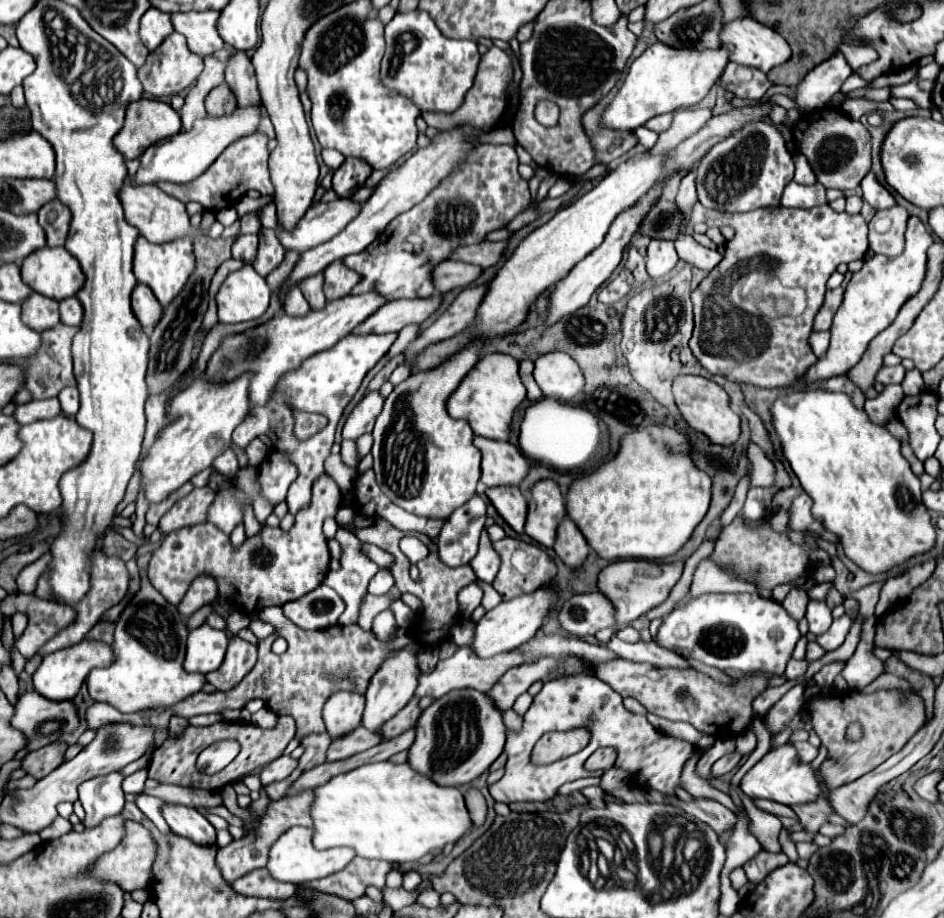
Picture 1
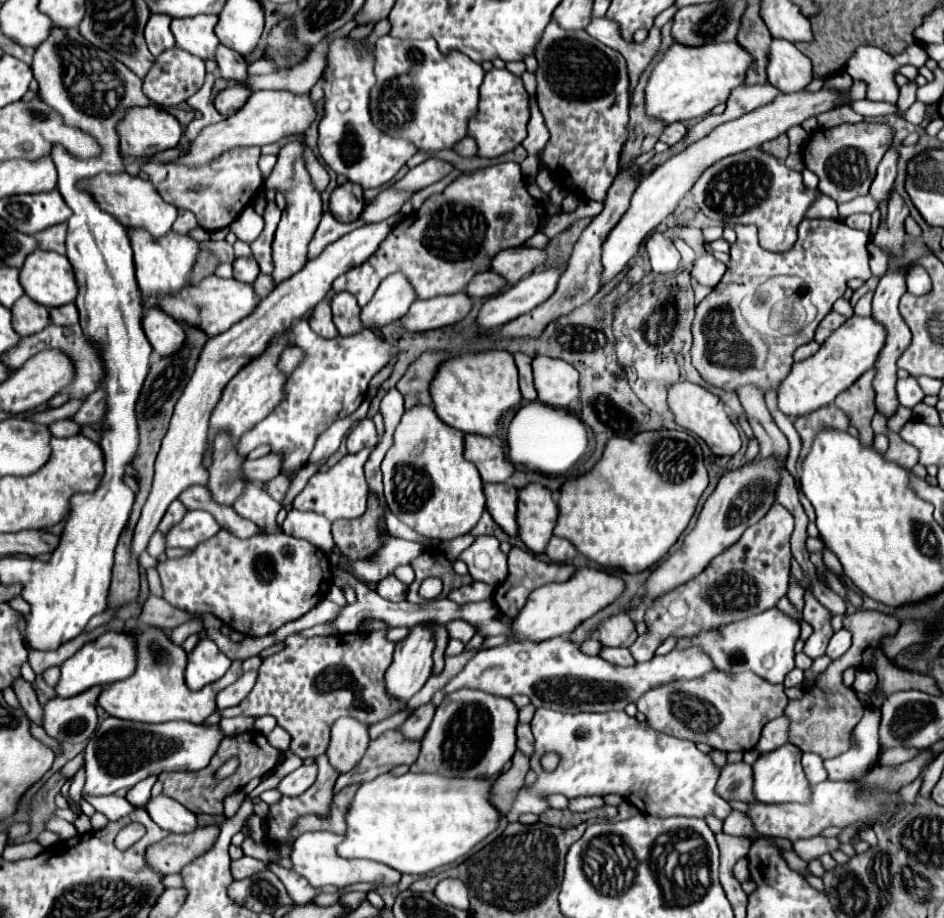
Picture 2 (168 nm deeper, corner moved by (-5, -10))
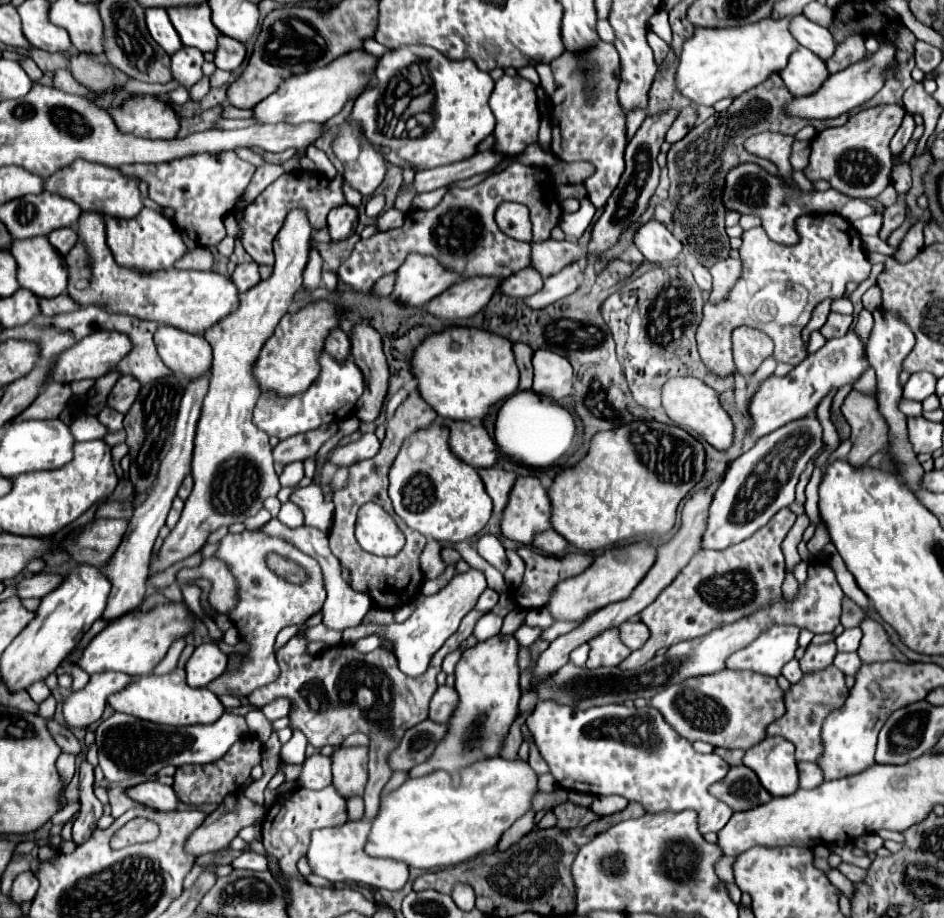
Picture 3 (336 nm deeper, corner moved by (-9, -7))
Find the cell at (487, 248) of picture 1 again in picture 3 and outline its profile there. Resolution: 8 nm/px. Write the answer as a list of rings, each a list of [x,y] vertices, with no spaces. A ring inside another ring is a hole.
[[[548,239],[532,245],[532,267],[538,269],[542,277],[550,277],[572,261],[586,259],[586,255],[586,249],[582,249],[578,243]]]

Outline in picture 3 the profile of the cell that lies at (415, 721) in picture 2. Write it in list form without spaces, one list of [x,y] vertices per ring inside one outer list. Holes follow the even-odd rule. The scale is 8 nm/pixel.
[[[438,687],[430,701],[430,719],[438,723],[448,723],[458,707],[458,693],[454,687]]]

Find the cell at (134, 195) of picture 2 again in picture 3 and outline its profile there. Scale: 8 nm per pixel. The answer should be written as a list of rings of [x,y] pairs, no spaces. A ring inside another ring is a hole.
[[[74,161],[70,165],[58,169],[58,173],[50,175],[44,181],[44,191],[56,193],[60,197],[74,201],[82,211],[98,211],[98,213],[104,213],[110,217],[130,219],[130,217],[136,217],[138,211],[142,209],[142,199],[140,199],[136,179],[122,175],[118,169],[90,163],[90,161]]]

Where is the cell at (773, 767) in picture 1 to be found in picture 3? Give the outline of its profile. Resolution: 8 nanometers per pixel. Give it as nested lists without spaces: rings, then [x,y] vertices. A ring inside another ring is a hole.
[[[764,737],[744,753],[742,763],[758,775],[772,797],[782,797],[798,789],[794,745],[782,737]]]

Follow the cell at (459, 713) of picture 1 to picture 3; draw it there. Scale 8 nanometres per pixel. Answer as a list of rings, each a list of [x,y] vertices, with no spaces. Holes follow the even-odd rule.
[[[496,635],[462,653],[462,659],[456,665],[456,691],[460,695],[460,705],[448,723],[450,733],[446,733],[442,745],[438,745],[426,763],[416,765],[410,771],[410,777],[422,777],[438,769],[456,773],[476,759],[498,755],[502,741],[518,715],[518,701],[522,695],[518,685],[518,649],[520,645],[512,635]]]

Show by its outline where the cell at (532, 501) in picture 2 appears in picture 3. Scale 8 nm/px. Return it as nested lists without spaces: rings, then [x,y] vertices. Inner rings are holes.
[[[518,477],[502,511],[500,533],[506,539],[530,545],[534,533],[550,527],[550,499],[538,477]]]

